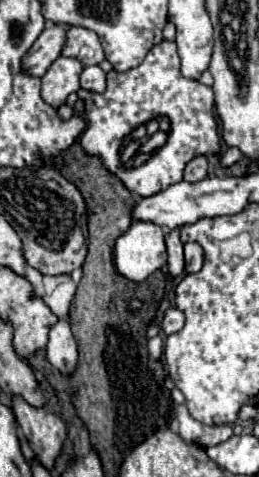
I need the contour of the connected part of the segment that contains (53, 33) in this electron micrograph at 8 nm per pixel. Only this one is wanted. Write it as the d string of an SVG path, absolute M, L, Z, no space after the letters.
M52 25L42 31L42 35L32 45L30 53L26 55L26 61L22 63L26 71L34 77L42 77L48 67L60 57L62 47L66 45L66 25Z

